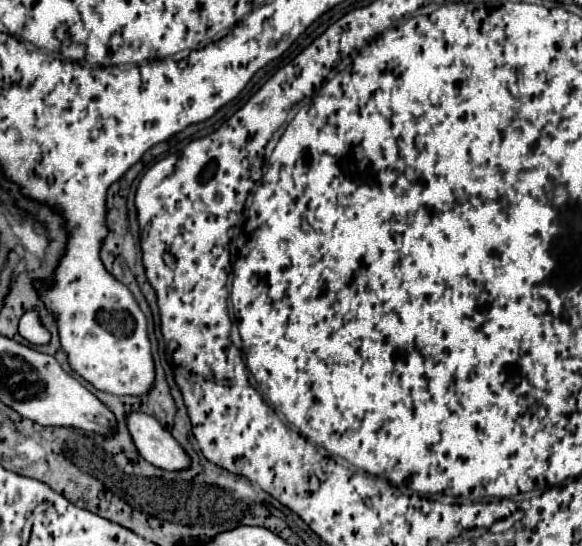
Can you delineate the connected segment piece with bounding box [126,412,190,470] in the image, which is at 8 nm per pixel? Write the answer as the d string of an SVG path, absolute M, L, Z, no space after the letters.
M144 412L126 414L128 432L138 448L138 452L154 466L164 470L182 470L188 468L190 460L180 444L166 432L160 422Z

